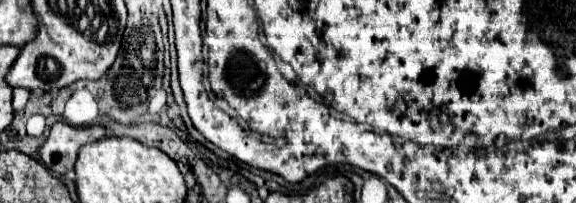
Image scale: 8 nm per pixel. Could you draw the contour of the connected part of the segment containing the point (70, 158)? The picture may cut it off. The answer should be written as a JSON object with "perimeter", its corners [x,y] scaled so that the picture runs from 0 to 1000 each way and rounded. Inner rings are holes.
{"perimeter":[[[95,601],[89,621],[82,690],[68,719],[64,759],[89,847],[95,847],[99,867],[109,867],[120,837],[127,837],[137,729],[144,709],[155,709],[155,690],[172,690],[179,670],[182,670],[179,621],[130,631],[113,601]]]}

